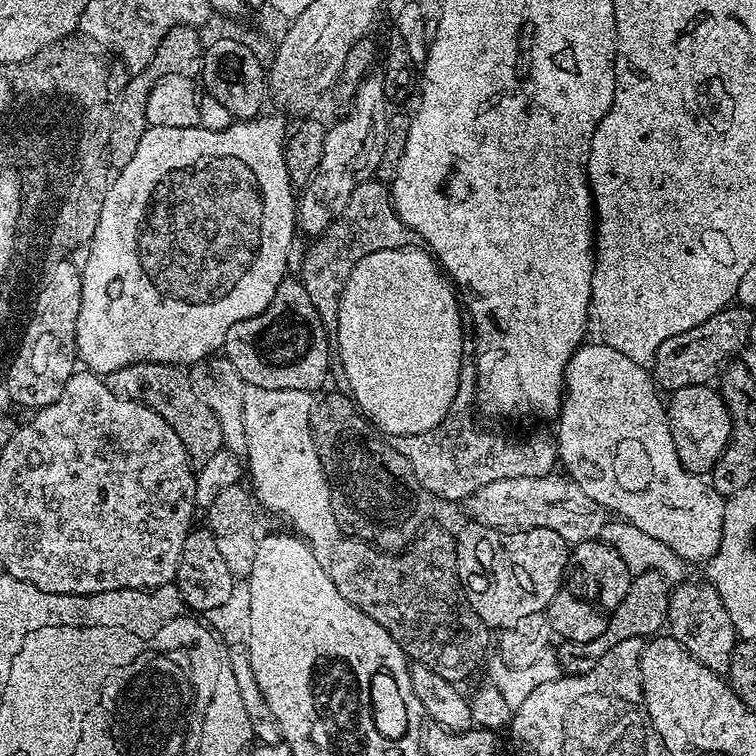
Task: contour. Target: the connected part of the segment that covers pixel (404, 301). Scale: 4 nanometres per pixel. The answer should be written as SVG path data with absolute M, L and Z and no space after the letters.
M418 246L399 248L398 250L372 251L366 257L355 264L350 278L344 287L343 294L339 298L339 314L336 317L336 332L334 328L334 342L338 344L338 354L342 364L344 376L350 386L349 393L357 404L357 407L374 423L385 435L391 437L413 436L418 433L427 433L438 427L453 408L451 408L458 386L460 384L460 372L462 370L462 356L464 354L464 332L462 330L462 308L456 300L457 293L440 271L435 257L424 248Z

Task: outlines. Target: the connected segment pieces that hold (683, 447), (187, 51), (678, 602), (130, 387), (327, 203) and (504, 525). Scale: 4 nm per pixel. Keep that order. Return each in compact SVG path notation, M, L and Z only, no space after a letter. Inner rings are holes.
M708 384L682 386L667 397L668 421L674 438L674 446L682 466L688 472L697 474L711 473L712 467L726 450L732 433L732 419L728 407L719 391Z
M177 24L160 39L156 54L152 57L147 69L137 72L127 81L128 92L124 92L124 104L120 104L120 120L116 120L116 144L112 144L112 152L108 155L108 163L113 169L119 170L134 158L134 150L138 150L138 142L142 138L146 127L146 98L150 90L160 77L178 74L179 76L201 75L204 67L205 45L200 44L200 36L195 27L186 24Z
M707 579L688 580L671 589L668 598L667 631L702 666L724 674L727 673L732 652L738 643L736 627L730 622L730 614L718 594L718 590Z
M131 364L107 373L103 377L104 385L114 394L127 400L138 400L150 410L154 410L174 430L178 438L182 438L184 455L199 466L210 462L214 454L224 447L222 430L218 418L214 418L214 410L198 398L198 390L188 381L188 372L183 367L175 364Z
M368 76L357 87L350 111L337 119L334 126L327 127L326 142L322 146L322 162L318 162L315 174L303 185L298 196L296 222L299 231L305 232L308 238L321 236L326 226L334 223L342 210L346 210L350 194L354 194L362 182L375 177L376 167L380 165L385 153L380 144L389 143L386 107L388 101L385 98L383 79Z
M553 474L542 478L506 478L502 482L489 482L482 486L480 490L474 490L466 501L466 507L473 521L482 526L486 526L493 532L525 532L526 530L554 530L562 534L569 546L581 544L587 540L598 540L604 533L610 519L609 513L604 511L604 507L590 498L566 474Z

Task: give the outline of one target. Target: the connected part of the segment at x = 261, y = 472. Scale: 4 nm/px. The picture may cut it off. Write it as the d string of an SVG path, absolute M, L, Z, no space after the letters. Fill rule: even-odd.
M245 385L243 421L246 425L247 446L244 452L255 499L262 506L264 504L268 509L288 518L295 533L307 540L314 550L314 558L326 568L328 558L332 556L330 550L334 550L338 536L332 522L332 487L321 464L309 424L313 403L313 395L306 391L270 390L268 387Z

